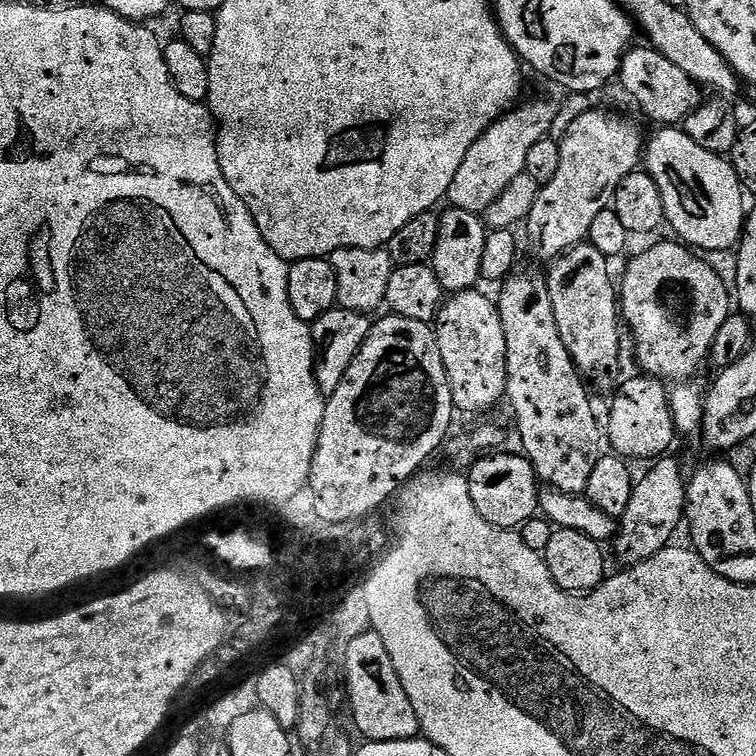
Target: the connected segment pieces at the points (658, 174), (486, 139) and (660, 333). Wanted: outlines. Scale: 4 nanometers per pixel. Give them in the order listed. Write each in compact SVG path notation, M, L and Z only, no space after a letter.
M664 126L647 141L642 164L658 182L667 227L672 227L685 245L701 253L724 252L739 245L746 219L746 192L723 155L696 145L679 127Z
M534 100L524 106L517 105L495 120L470 146L458 173L447 190L447 203L476 215L487 213L488 208L506 190L514 178L524 172L526 153L535 143L549 137L559 114L560 106L554 100Z
M683 243L656 244L640 252L628 264L624 281L618 284L618 307L623 323L636 339L636 360L649 376L692 376L712 355L712 345L718 338L718 330L728 321L733 311L732 300L724 280L691 247Z

